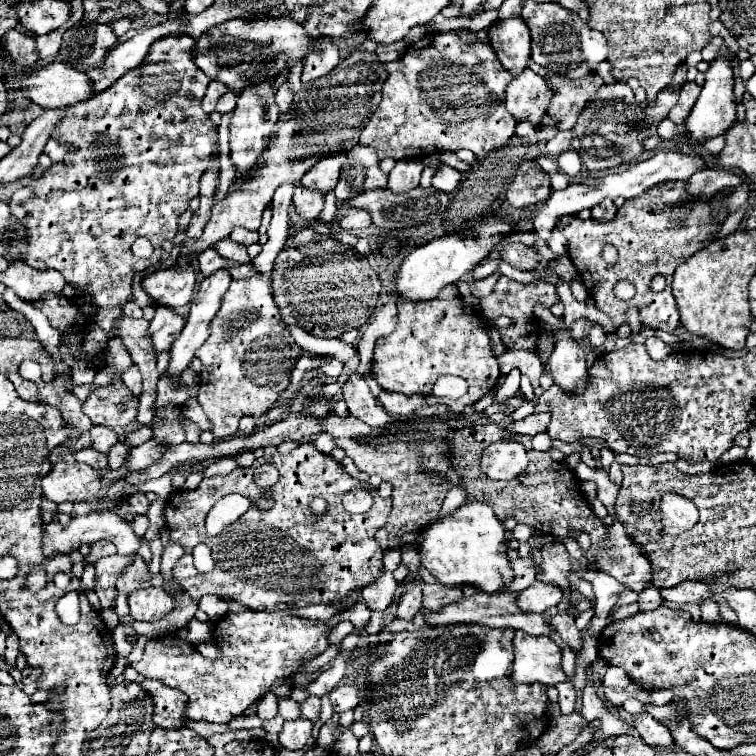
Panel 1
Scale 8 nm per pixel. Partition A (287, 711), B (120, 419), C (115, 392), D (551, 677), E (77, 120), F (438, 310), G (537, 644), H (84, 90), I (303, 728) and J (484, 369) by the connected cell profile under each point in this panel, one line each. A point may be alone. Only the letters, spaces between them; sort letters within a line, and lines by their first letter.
A
B C
D G
E
F J
H
I

